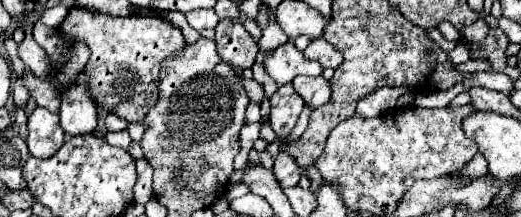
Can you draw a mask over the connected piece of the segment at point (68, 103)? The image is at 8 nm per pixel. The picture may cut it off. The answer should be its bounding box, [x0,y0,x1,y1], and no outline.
[61,73,97,137]

